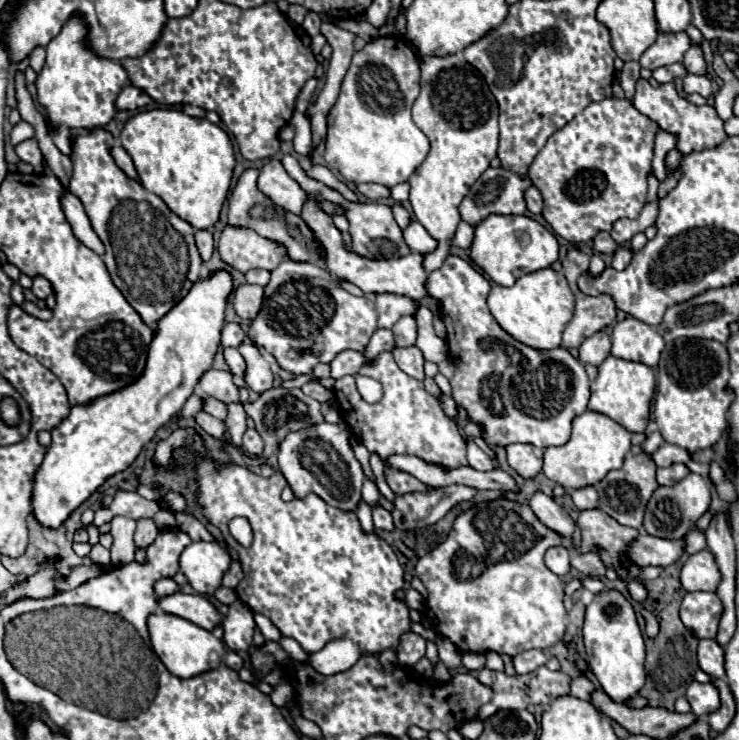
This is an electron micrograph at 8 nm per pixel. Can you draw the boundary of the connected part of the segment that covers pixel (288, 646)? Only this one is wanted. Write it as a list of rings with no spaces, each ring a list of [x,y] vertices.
[[[283,637],[280,641],[280,646],[286,651],[292,658],[305,662],[309,657],[306,655],[302,647],[292,638]]]

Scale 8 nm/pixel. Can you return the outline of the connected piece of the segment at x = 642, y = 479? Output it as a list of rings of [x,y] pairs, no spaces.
[[[640,451],[638,455],[628,453],[626,459],[624,459],[624,465],[620,469],[616,469],[616,471],[610,471],[594,487],[596,487],[598,495],[600,495],[600,505],[598,507],[604,509],[604,513],[614,517],[620,525],[628,525],[628,527],[640,529],[646,503],[648,503],[650,495],[654,493],[654,489],[658,487],[656,463],[652,461],[652,455],[646,453],[646,451]]]

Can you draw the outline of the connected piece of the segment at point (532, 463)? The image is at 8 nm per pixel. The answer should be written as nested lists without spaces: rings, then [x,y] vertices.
[[[510,443],[504,447],[508,465],[522,477],[534,477],[542,469],[542,449],[528,443]]]

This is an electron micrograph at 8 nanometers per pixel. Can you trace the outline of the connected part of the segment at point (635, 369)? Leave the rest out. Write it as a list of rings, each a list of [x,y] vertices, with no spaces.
[[[608,357],[598,367],[598,377],[590,387],[592,395],[588,401],[588,409],[598,411],[626,427],[630,433],[644,433],[650,417],[650,403],[656,391],[656,377],[654,371],[644,363],[624,361],[618,357]]]

